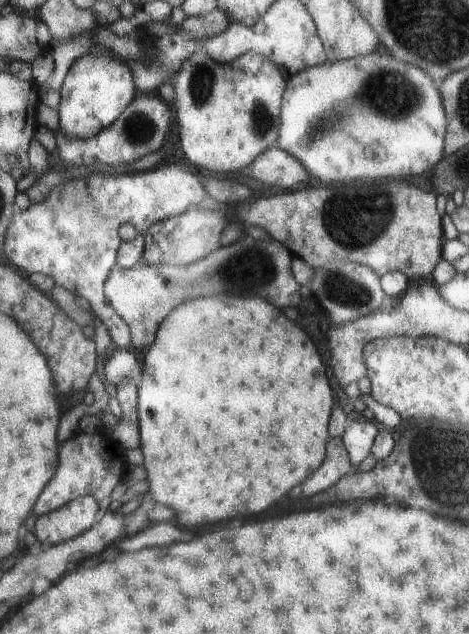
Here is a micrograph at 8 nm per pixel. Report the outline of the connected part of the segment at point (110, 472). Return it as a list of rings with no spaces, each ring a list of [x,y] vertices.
[[[96,430],[96,432],[76,432],[74,440],[62,444],[62,460],[58,468],[58,476],[50,480],[46,486],[46,492],[38,498],[38,504],[34,506],[38,518],[46,516],[50,512],[58,512],[60,508],[66,508],[66,504],[72,504],[74,500],[94,496],[98,502],[102,502],[106,496],[112,496],[118,484],[128,480],[128,458],[126,458],[126,446],[116,438],[114,432],[108,430]]]

